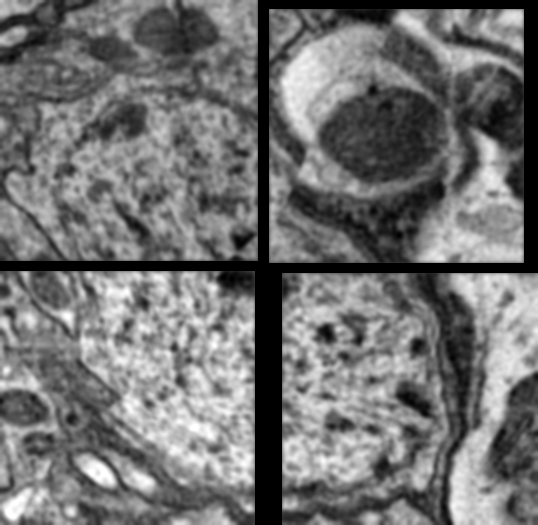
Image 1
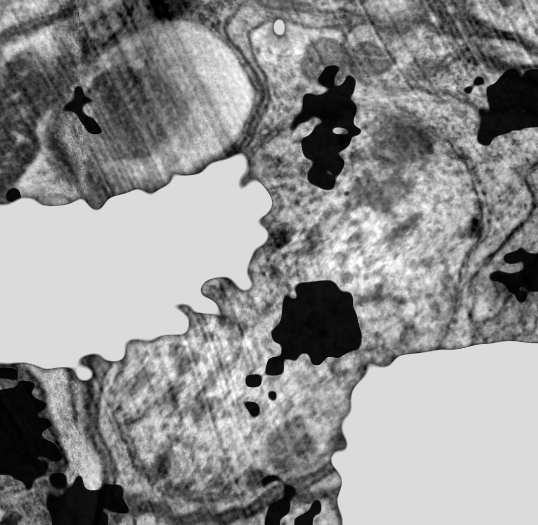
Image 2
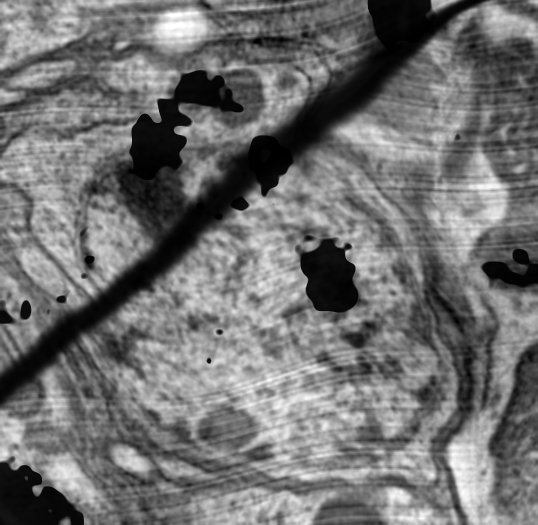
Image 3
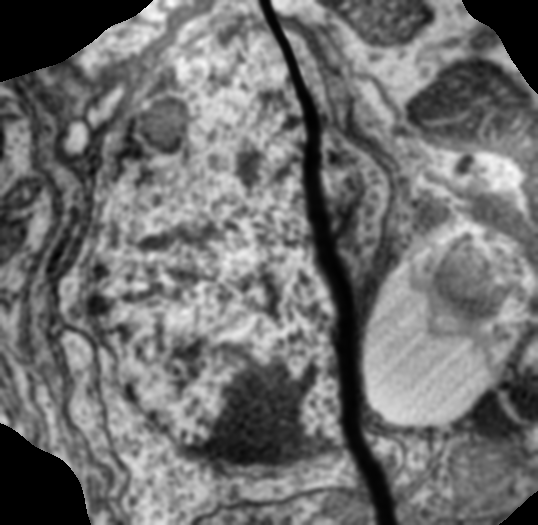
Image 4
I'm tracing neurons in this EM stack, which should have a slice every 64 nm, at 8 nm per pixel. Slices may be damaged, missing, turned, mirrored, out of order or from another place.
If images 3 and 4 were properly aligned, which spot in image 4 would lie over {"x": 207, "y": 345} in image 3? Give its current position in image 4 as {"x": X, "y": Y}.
{"x": 203, "y": 209}

